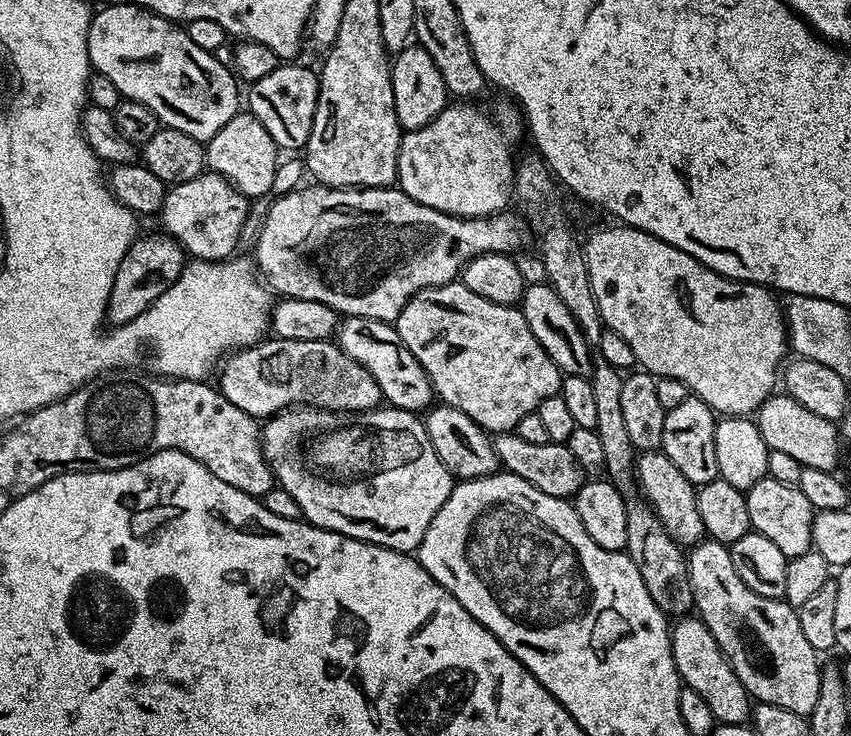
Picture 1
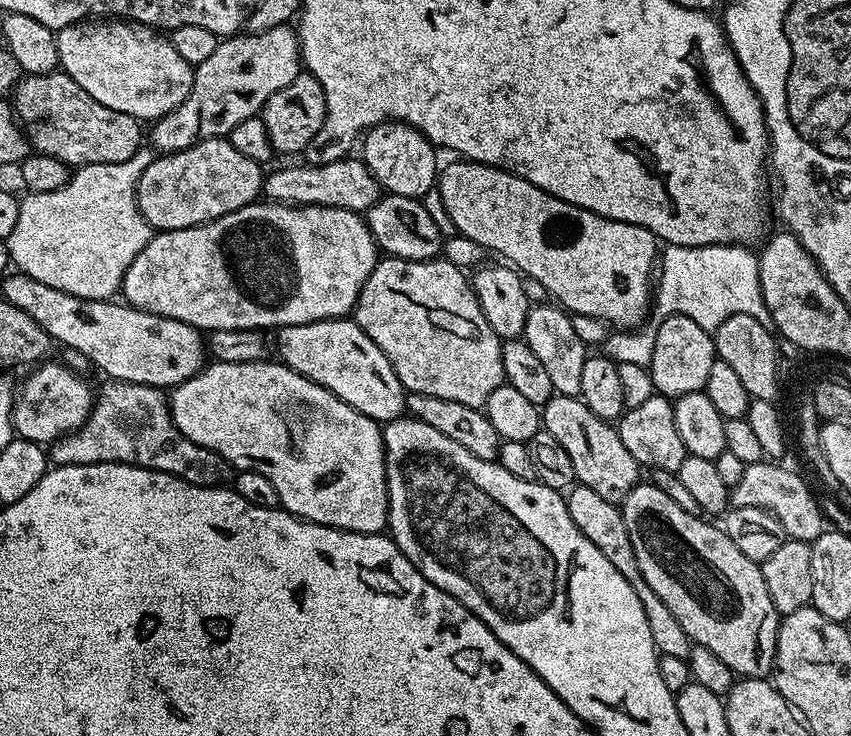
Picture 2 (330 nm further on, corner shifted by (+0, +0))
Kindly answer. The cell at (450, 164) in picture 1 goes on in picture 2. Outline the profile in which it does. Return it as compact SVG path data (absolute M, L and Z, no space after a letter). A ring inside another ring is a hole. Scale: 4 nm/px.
M352 159L335 160L329 164L300 162L297 168L280 168L272 173L269 171L264 177L263 195L274 204L338 206L351 212L367 213L368 207L380 199L382 189L363 159Z

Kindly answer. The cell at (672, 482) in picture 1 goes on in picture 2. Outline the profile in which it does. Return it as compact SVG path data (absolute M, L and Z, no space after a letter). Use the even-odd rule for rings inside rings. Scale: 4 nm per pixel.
M553 394L542 406L542 428L543 431L554 434L554 438L558 438L558 446L562 446L566 454L570 454L570 466L574 466L577 481L583 487L602 494L602 498L606 498L611 504L619 505L630 494L630 490L641 483L642 465L636 461L634 454L630 454L630 450L626 450L626 446L622 446L619 431L609 421L598 418L598 414L591 412L583 400Z

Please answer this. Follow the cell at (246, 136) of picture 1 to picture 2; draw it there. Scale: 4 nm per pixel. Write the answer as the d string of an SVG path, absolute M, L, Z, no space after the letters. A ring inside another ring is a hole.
M226 138L201 140L181 152L152 159L136 187L138 210L153 230L197 228L253 203L261 195L264 177L261 165L246 158L246 154L238 154Z

